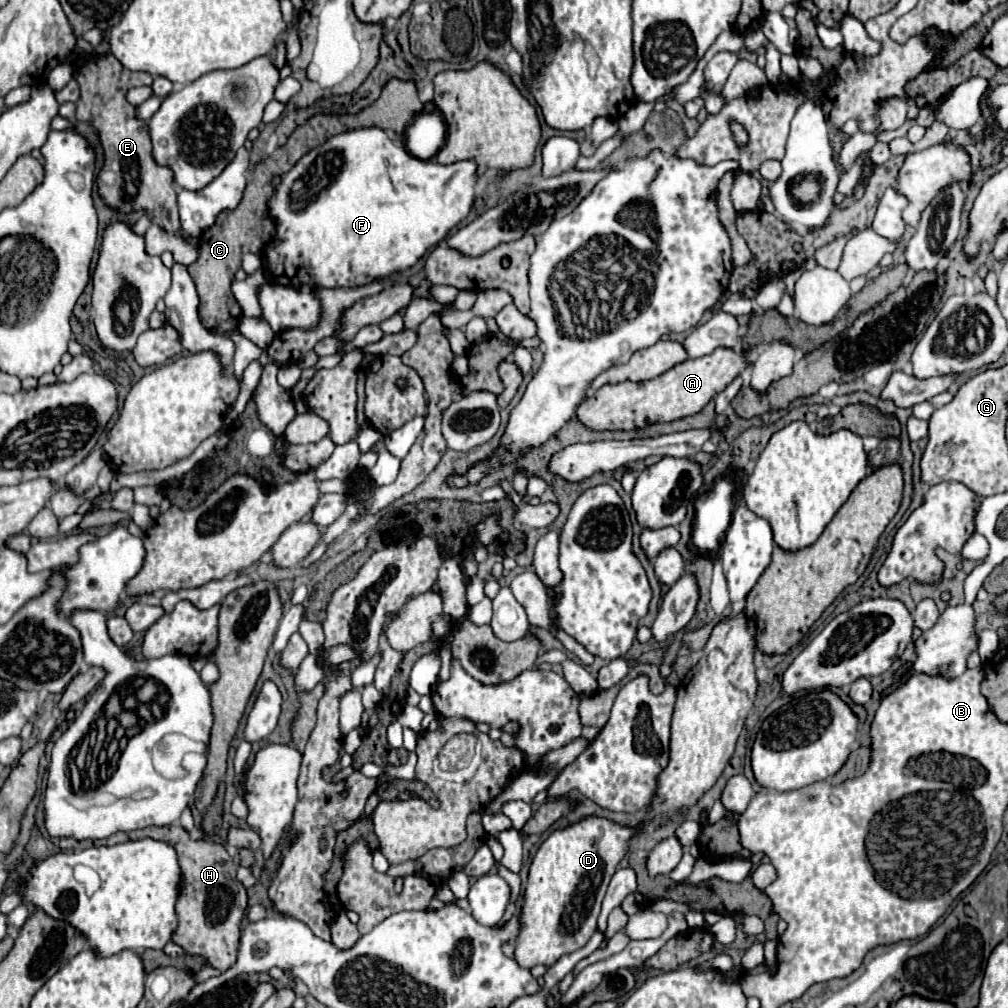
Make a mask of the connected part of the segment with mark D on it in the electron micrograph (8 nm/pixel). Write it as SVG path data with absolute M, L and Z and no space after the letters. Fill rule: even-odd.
M585 816L549 834L529 866L519 914L521 930L515 938L515 962L519 966L553 966L563 954L571 954L589 942L597 930L601 902L611 876L641 828L643 824L625 826L603 816Z

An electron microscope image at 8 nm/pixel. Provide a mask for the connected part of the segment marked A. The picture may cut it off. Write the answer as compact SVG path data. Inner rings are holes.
M717 348L703 358L689 358L669 372L647 382L619 382L607 384L595 392L595 396L583 400L577 406L577 420L589 430L639 430L647 424L673 422L693 416L705 408L705 404L733 382L745 368L739 354L729 348Z

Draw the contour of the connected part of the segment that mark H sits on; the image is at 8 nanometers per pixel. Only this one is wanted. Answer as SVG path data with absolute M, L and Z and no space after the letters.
M147 826L141 830L131 830L131 832L117 832L105 840L95 840L91 844L95 846L111 846L127 840L139 840L139 838L155 838L155 840L165 840L177 850L181 872L183 872L183 882L181 882L181 892L177 898L177 916L179 916L179 926L177 932L173 934L173 942L177 942L181 948L185 948L187 954L191 956L201 956L207 966L223 972L233 964L237 958L237 944L239 944L239 932L241 932L241 920L247 910L247 892L241 882L235 878L235 866L233 860L229 858L227 850L223 844L211 842L211 840L191 840L189 832L179 826Z

